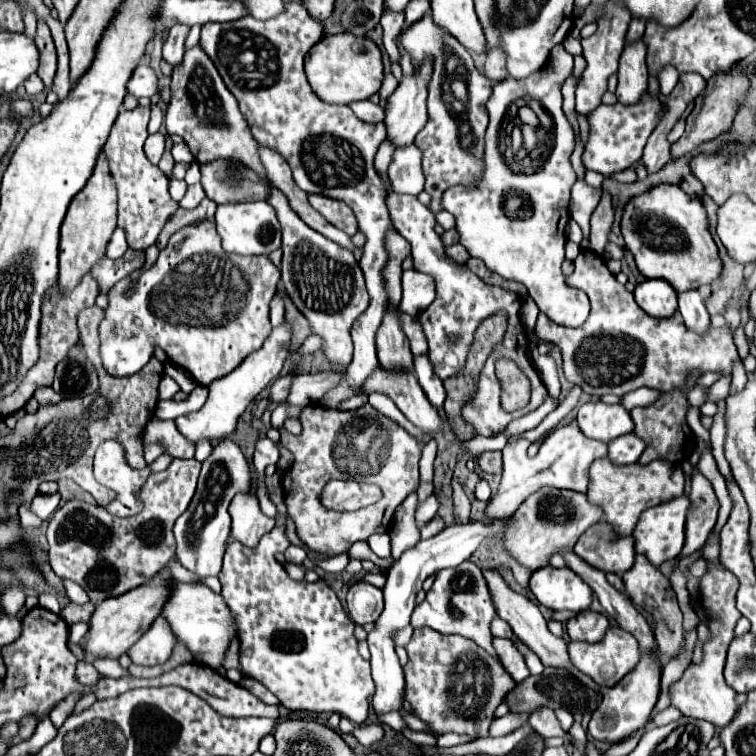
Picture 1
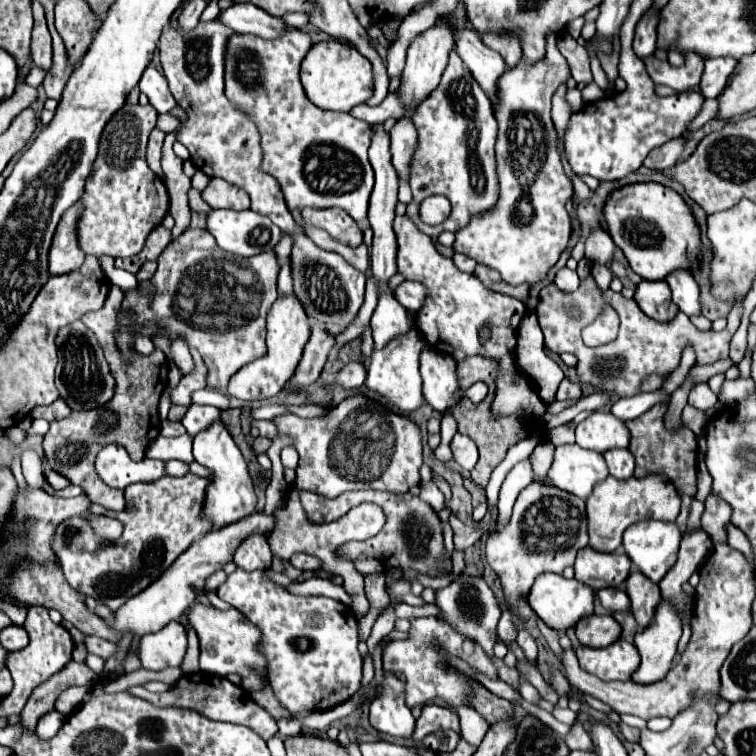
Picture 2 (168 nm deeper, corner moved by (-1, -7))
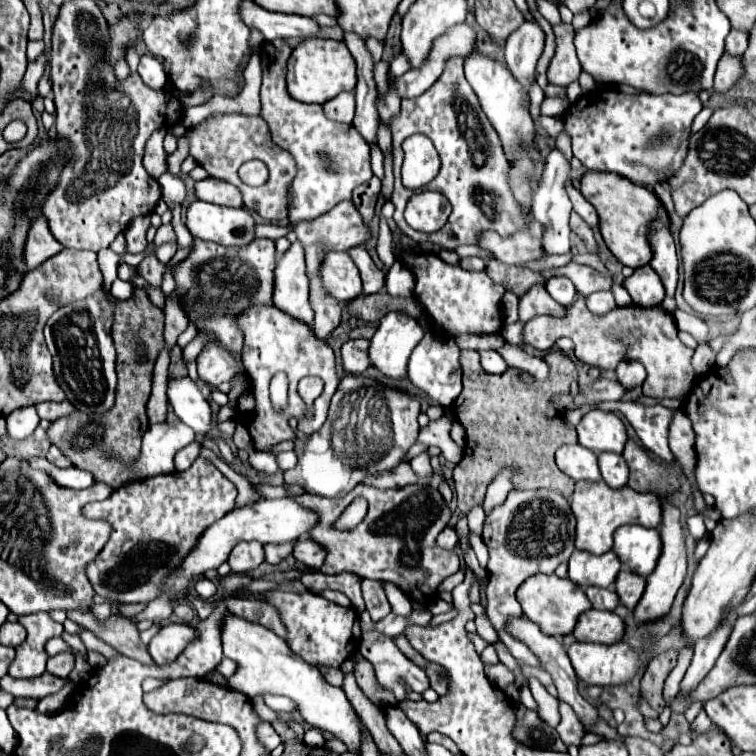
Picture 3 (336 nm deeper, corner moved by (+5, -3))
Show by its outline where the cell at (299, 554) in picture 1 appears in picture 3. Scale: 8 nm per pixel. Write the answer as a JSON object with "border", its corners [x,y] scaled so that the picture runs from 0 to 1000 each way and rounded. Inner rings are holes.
{"border":[[[397,712],[394,720],[389,722],[389,738],[410,751],[423,751],[431,738],[431,730],[410,712]]]}

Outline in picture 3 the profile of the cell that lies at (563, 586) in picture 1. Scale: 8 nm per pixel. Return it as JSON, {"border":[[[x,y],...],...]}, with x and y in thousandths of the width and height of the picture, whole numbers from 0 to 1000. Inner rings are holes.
{"border":[[[709,759],[701,762],[683,783],[685,796],[693,807],[693,815],[698,815],[704,823],[709,823],[720,839],[728,841],[746,841],[754,839],[759,833],[759,825],[765,820],[765,815],[775,807],[780,807],[780,794],[775,791],[772,780],[759,772],[751,765],[738,765],[735,759]]]}

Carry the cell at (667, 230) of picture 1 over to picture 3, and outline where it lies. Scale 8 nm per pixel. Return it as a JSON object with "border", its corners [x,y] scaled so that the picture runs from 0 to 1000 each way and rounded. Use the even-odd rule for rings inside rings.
{"border":[[[775,228],[767,241],[770,259],[788,275],[794,286],[794,307],[810,336],[833,354],[849,354],[860,347],[862,325],[860,325],[860,299],[873,288],[876,270],[870,259],[854,246],[844,246],[831,235],[802,228]]]}

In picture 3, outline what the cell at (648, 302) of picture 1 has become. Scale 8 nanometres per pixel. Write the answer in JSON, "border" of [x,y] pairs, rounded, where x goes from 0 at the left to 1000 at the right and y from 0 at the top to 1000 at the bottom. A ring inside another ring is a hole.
{"border":[[[849,352],[839,357],[833,368],[825,370],[825,381],[836,392],[836,399],[849,407],[865,407],[873,405],[878,397],[878,378],[870,362],[860,352]]]}

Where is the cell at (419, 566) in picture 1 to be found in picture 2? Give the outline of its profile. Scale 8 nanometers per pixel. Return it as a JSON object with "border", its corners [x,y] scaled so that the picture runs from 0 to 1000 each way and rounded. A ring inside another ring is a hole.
{"border":[[[511,889],[511,897],[505,899],[505,921],[495,923],[495,929],[489,931],[489,958],[505,971],[542,979],[550,952],[542,937],[534,931],[532,910],[534,902]]]}

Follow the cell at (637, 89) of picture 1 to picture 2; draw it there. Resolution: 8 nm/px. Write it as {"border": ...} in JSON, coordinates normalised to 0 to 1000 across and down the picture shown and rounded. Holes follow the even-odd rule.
{"border":[[[862,16],[862,19],[852,19],[844,32],[841,32],[841,48],[839,48],[839,69],[852,77],[857,71],[865,71],[868,66],[868,34],[870,34],[870,21],[873,16]]]}

